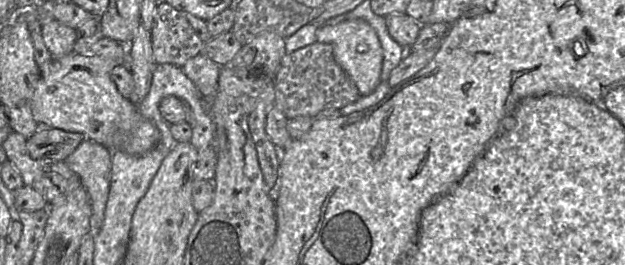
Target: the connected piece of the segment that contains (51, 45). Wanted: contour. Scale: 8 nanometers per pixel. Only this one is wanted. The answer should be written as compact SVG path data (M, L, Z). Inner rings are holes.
M51 19L44 23L40 30L42 39L54 58L60 58L73 53L78 40L74 29Z

